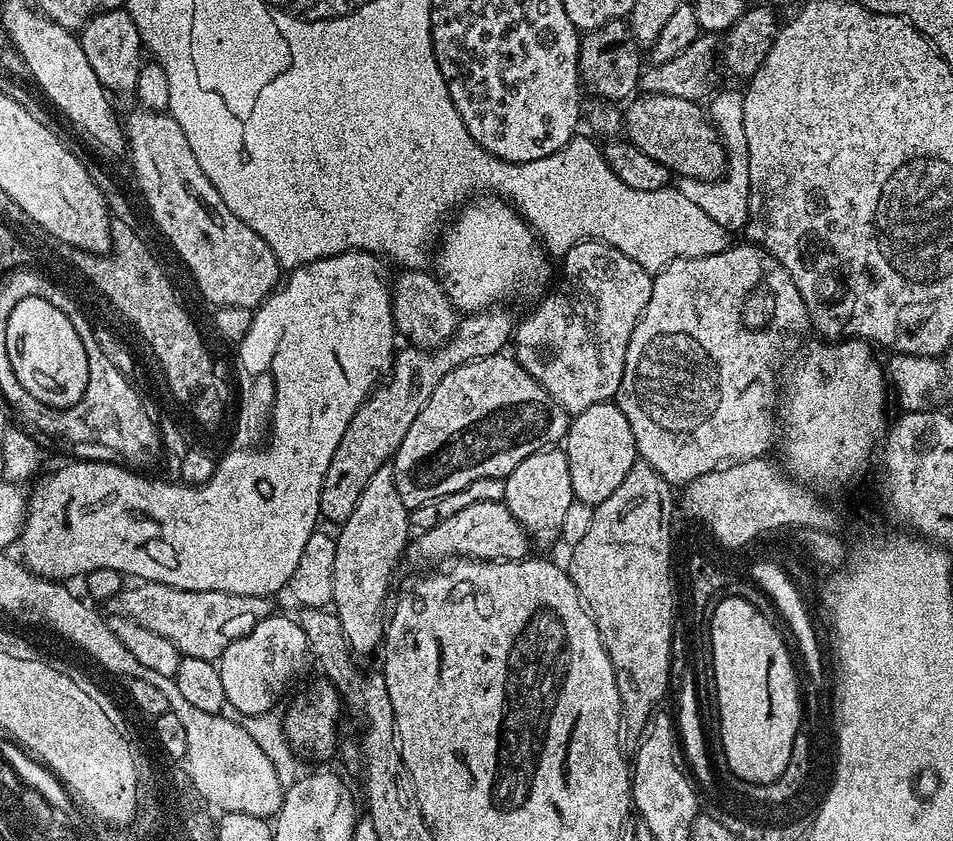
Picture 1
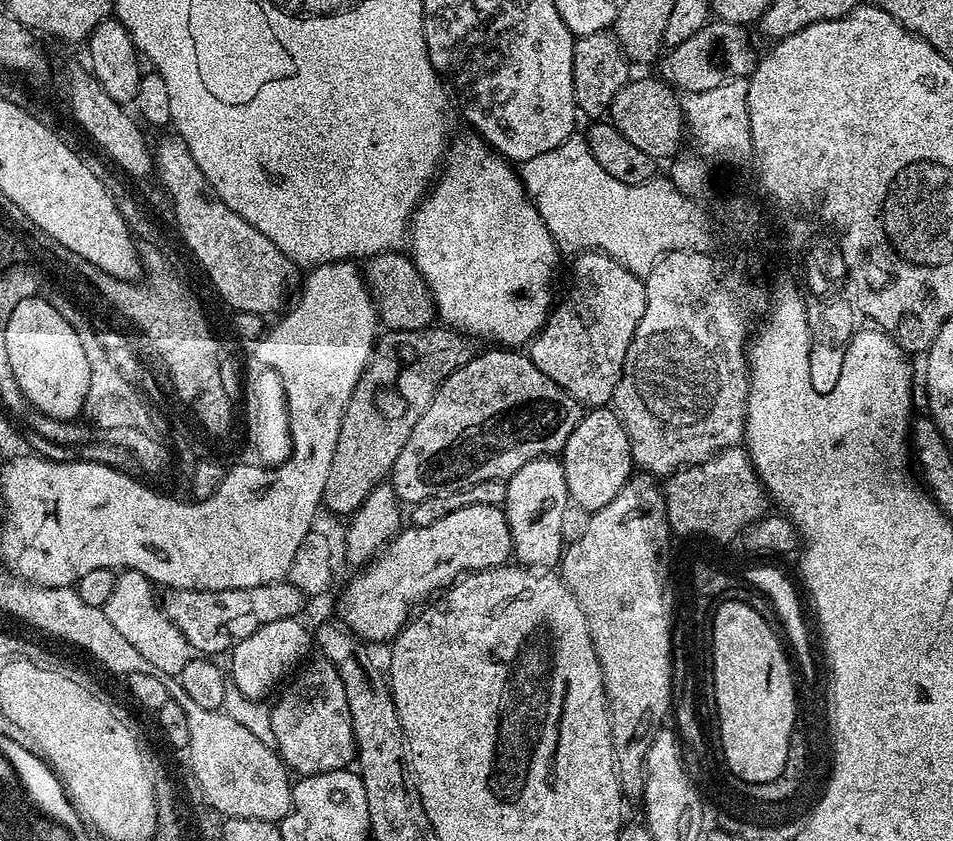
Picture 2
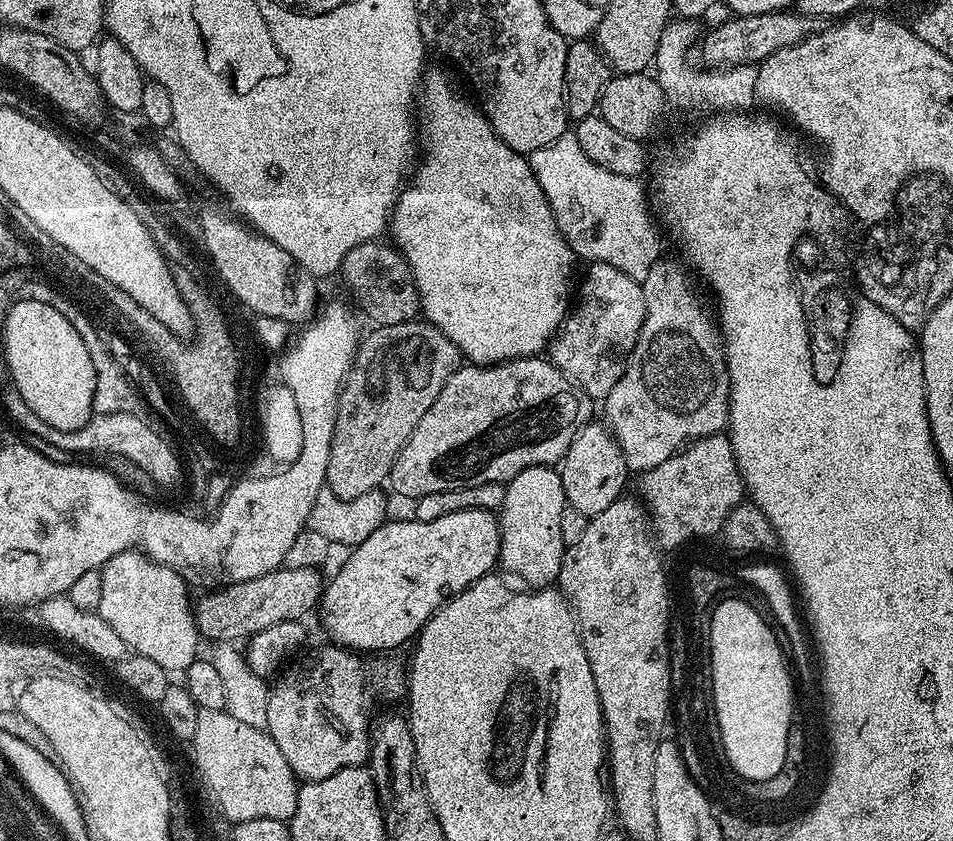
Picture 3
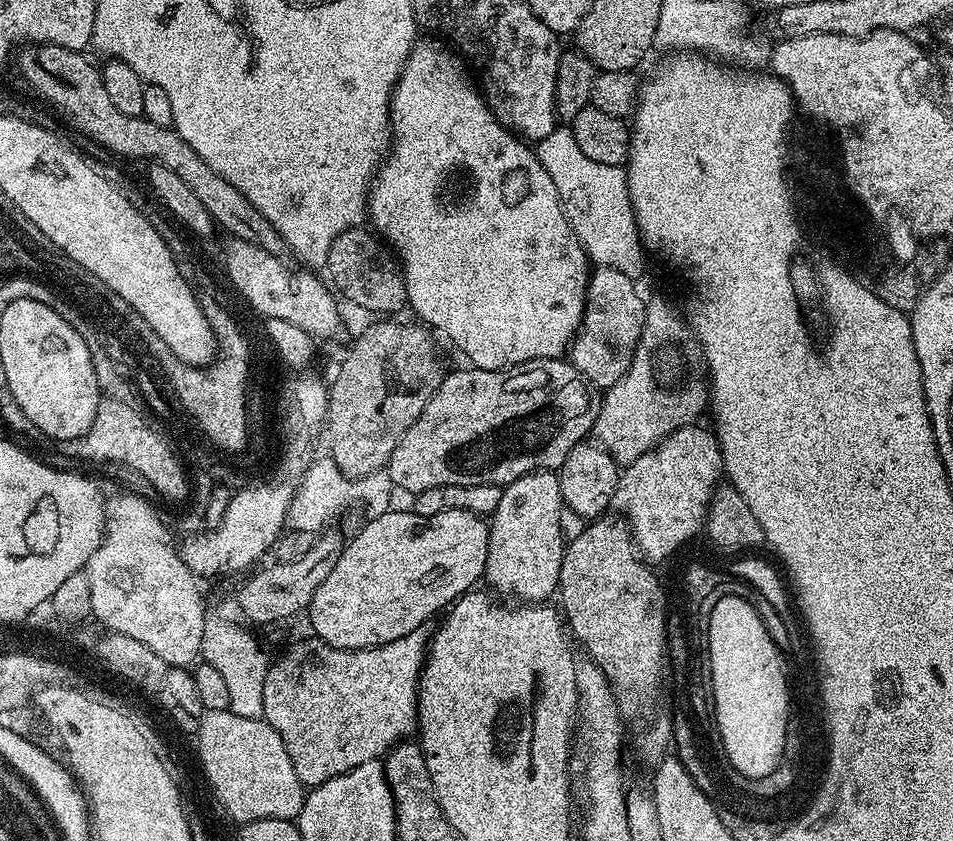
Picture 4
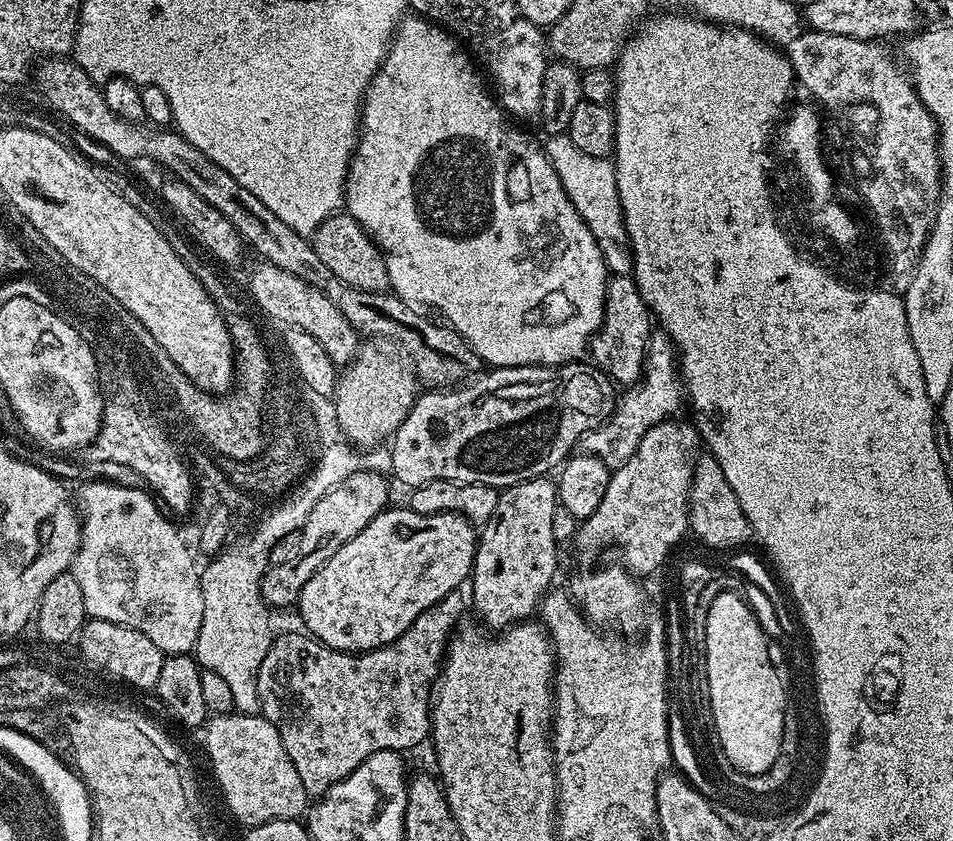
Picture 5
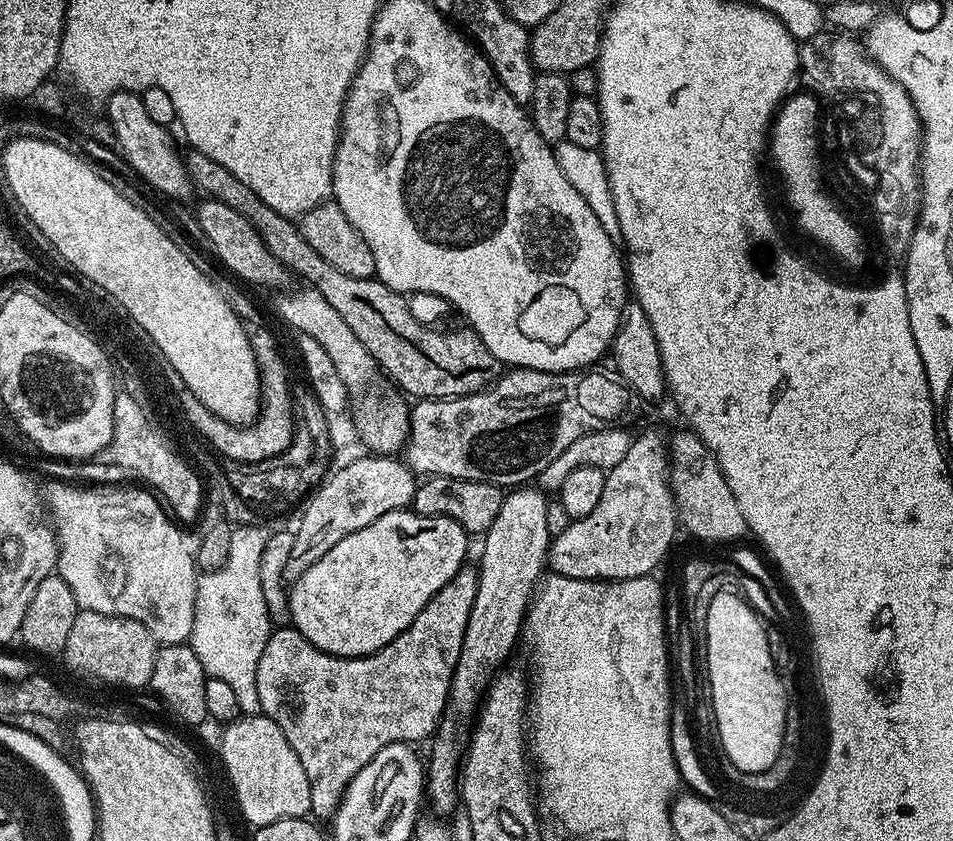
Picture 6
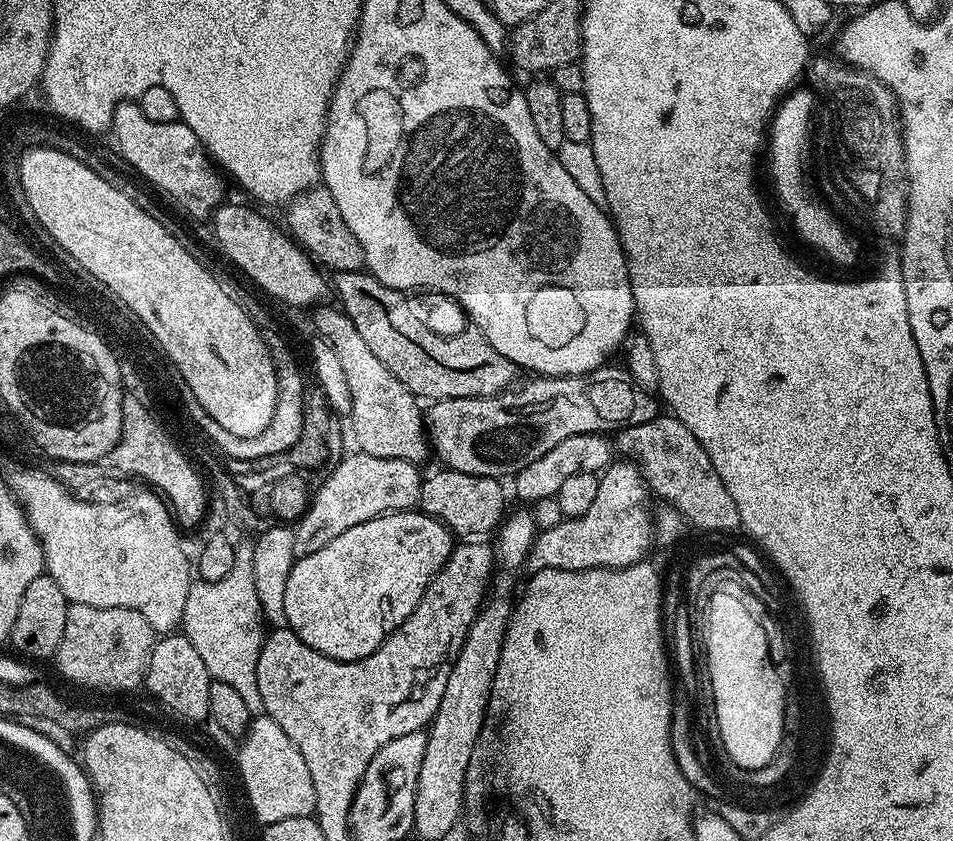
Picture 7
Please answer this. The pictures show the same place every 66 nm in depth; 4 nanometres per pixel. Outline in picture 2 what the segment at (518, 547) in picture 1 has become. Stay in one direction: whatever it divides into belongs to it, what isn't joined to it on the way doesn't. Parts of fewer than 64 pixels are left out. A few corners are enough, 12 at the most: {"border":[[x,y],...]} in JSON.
{"border":[[503,507],[397,532],[340,596],[361,641],[512,559]]}

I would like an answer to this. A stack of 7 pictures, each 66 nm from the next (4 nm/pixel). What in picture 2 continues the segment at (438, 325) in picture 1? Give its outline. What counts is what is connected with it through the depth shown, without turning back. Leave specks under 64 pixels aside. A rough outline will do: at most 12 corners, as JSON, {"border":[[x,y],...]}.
{"border":[[411,255],[367,257],[362,275],[379,323],[421,332],[437,319]]}

